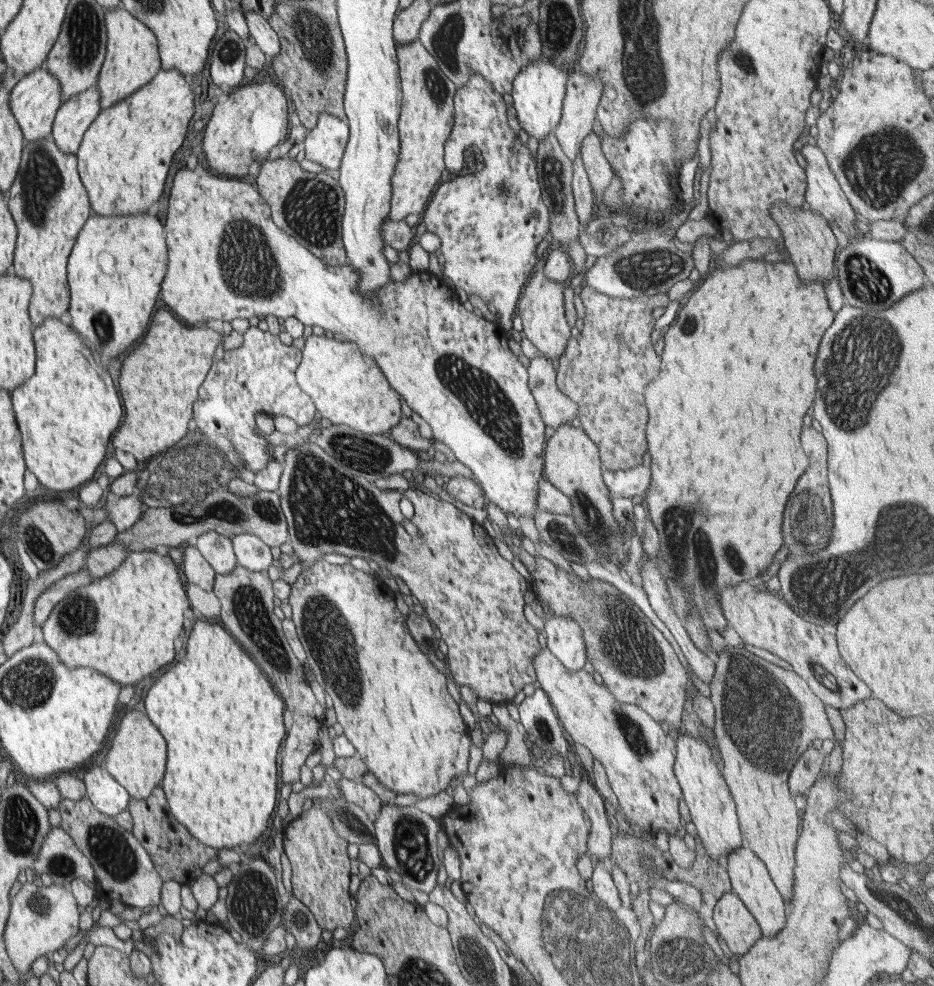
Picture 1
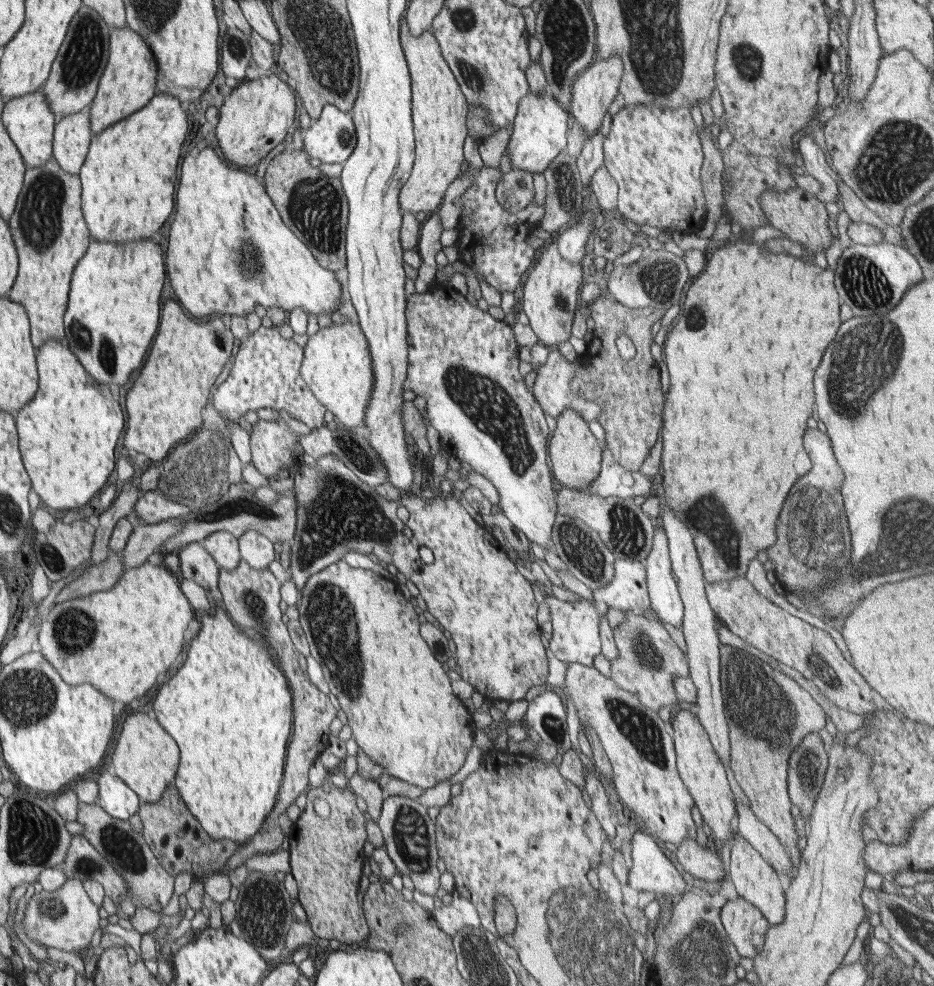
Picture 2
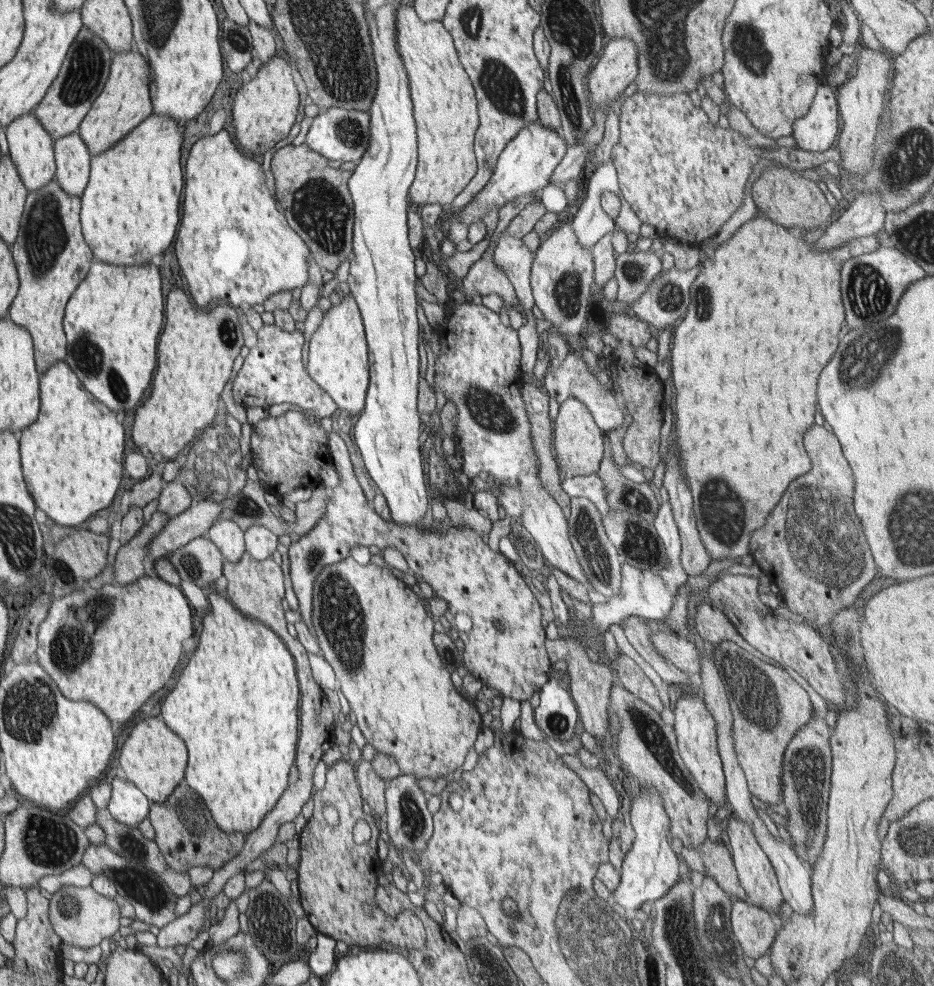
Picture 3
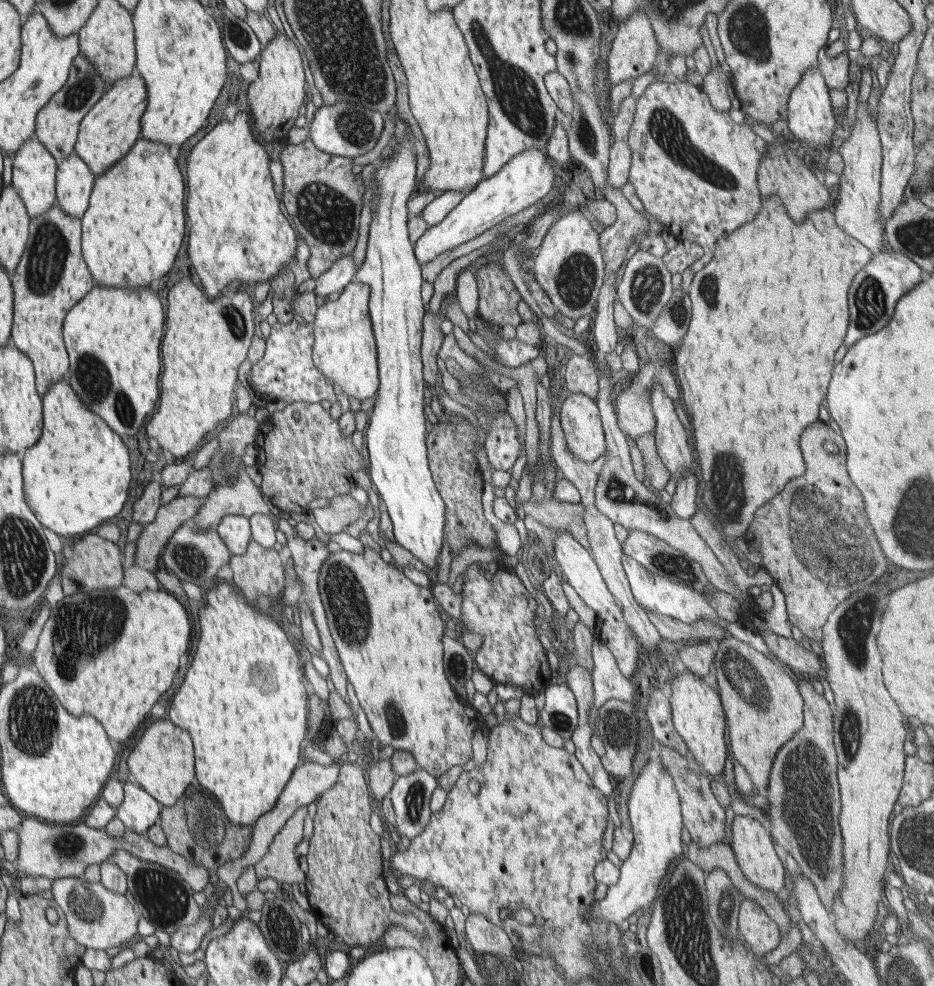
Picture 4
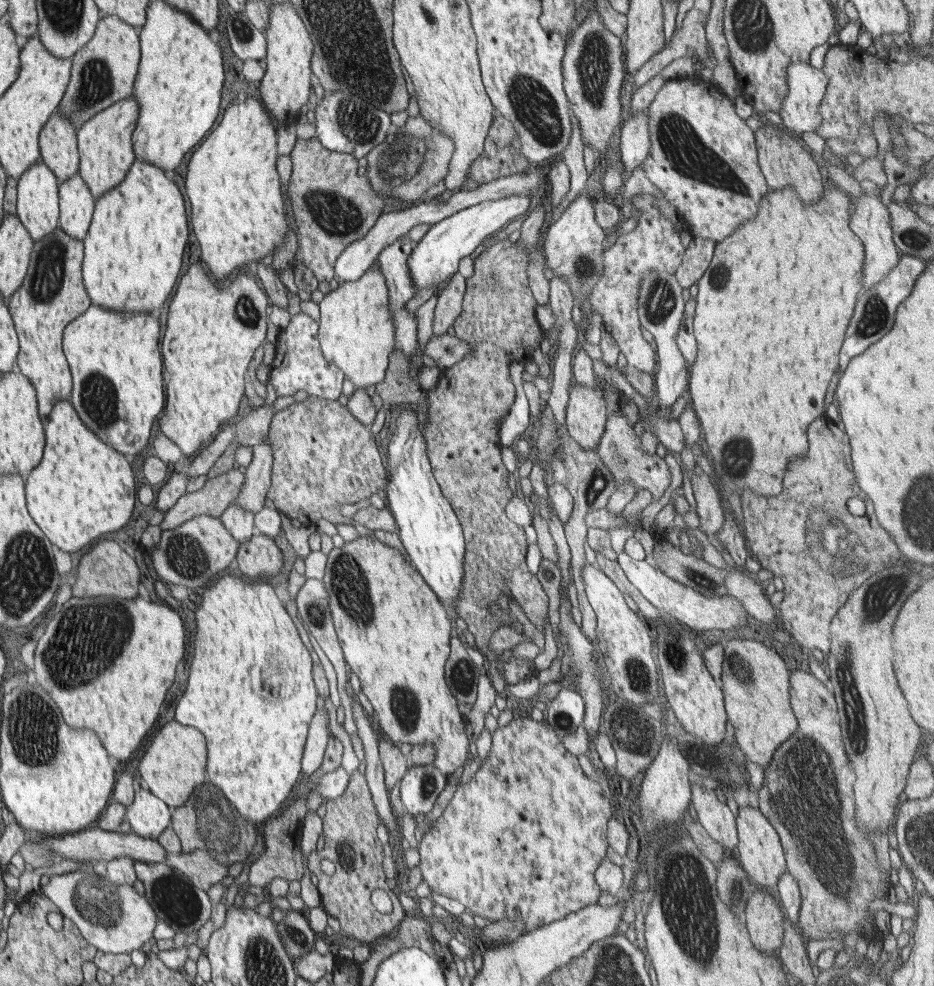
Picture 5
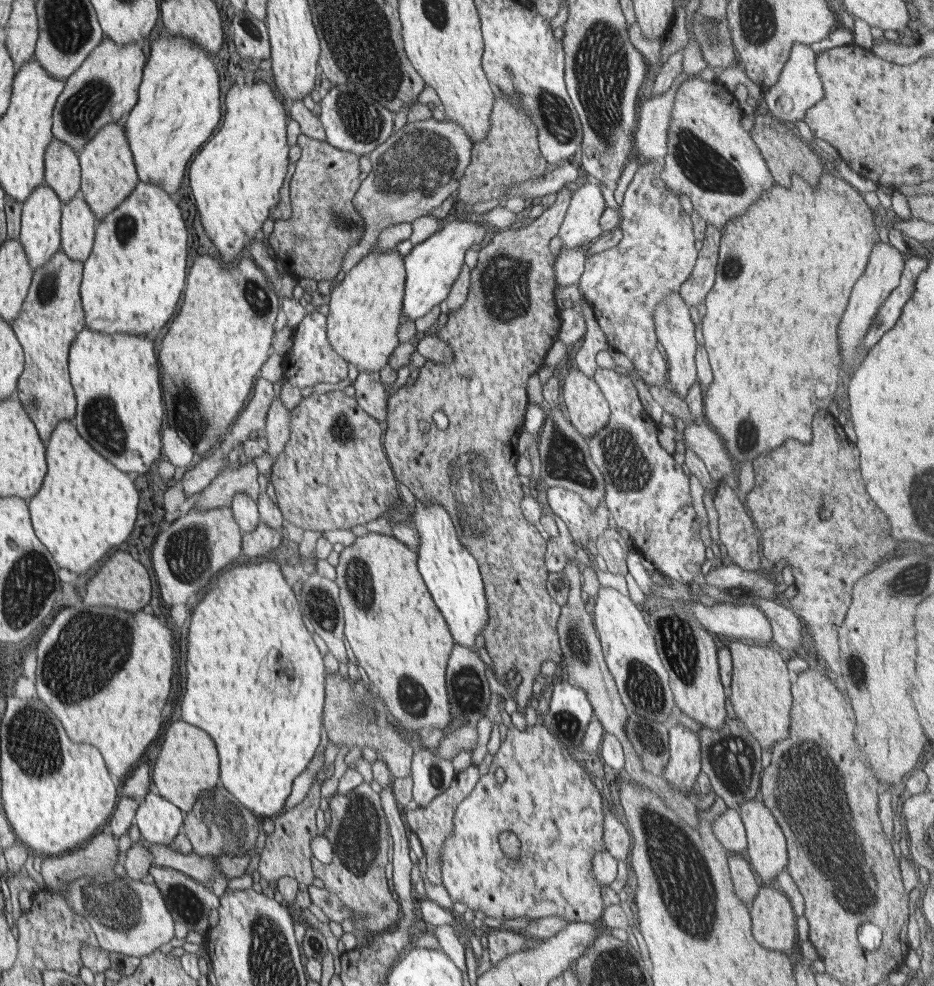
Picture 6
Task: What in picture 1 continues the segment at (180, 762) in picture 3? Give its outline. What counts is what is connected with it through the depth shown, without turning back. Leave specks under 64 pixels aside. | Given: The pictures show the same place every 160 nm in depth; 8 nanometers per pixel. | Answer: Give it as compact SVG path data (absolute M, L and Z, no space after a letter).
M128 711L120 722L120 728L112 740L112 746L106 754L106 770L135 799L148 798L153 790L163 782L168 764L168 743L157 726L144 712Z

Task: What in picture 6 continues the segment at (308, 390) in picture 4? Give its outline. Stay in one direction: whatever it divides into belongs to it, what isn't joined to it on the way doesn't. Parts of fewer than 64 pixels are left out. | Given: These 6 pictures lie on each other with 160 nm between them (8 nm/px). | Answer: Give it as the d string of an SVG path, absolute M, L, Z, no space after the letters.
M314 311L307 314L300 325L293 328L291 341L294 347L290 347L290 353L284 356L282 360L282 370L284 370L284 382L286 384L294 385L294 388L302 390L306 386L314 386L320 384L320 382L336 384L347 378L347 363L330 346L328 336L326 336L326 324L327 316L319 311Z

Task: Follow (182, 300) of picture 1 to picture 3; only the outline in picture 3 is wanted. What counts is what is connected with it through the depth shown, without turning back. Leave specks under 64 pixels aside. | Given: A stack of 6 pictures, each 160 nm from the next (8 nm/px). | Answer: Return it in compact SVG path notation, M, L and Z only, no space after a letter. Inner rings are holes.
M229 126L217 134L206 134L193 144L189 157L186 160L186 186L185 197L182 201L182 222L181 228L178 229L178 238L174 242L174 246L181 271L186 277L186 282L188 282L188 292L190 292L190 296L194 298L193 302L198 307L209 308L213 304L220 303L232 305L236 308L240 306L247 308L254 305L262 305L270 295L282 291L293 291L311 282L308 278L308 258L311 254L308 245L300 238L299 234L296 234L295 230L292 230L288 226L289 222L286 220L286 217L278 210L278 206L276 206L276 202L270 195L270 190L266 185L266 174L262 169L260 158L247 155L240 147L234 144L234 141L235 139ZM466 302L464 305L451 307L446 303L445 320L439 326L440 350L438 359L435 358L434 382L444 393L447 400L450 400L457 409L458 430L460 441L456 445L458 455L464 459L463 472L468 477L478 476L486 472L494 485L507 485L518 487L526 505L524 513L520 517L520 524L530 532L536 541L544 558L582 582L587 588L592 587L586 573L580 566L578 557L575 555L570 537L568 536L568 521L564 516L561 506L548 494L548 491L541 485L538 479L538 459L532 446L531 424L528 420L528 411L520 393L522 380L521 371L521 344L518 338L518 331L511 326L504 326L500 321L498 313L488 309L486 306Z

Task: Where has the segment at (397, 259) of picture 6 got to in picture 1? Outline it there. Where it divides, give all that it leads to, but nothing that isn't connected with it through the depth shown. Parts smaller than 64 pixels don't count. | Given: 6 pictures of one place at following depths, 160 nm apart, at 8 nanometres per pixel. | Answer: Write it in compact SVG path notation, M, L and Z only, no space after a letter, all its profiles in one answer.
M315 336L306 339L301 350L302 359L295 379L316 410L323 416L323 423L346 425L358 432L382 435L396 426L402 418L402 400L392 390L386 375L372 358L360 352L354 342Z

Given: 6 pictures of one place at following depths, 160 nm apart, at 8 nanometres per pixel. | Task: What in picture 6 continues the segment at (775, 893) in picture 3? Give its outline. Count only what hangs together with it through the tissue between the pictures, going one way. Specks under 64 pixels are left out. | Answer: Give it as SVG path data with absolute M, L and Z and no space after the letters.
M752 799L742 803L738 810L746 832L746 852L744 857L749 860L754 874L761 884L768 885L787 869L789 857L786 838L777 824L772 812L764 806L763 800Z

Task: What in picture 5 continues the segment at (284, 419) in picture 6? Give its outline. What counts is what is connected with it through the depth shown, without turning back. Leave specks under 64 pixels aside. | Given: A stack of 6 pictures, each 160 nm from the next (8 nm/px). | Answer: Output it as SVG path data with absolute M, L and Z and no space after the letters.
M267 433L259 445L253 446L253 459L246 470L244 486L234 503L253 513L265 506L264 499L272 482L272 463L274 451Z

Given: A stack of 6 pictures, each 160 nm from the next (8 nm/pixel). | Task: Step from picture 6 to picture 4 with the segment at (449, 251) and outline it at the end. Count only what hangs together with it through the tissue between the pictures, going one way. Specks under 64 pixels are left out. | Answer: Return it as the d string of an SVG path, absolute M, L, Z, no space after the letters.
M539 148L525 150L514 155L496 174L482 179L474 190L470 191L454 210L440 221L440 224L429 227L413 244L413 251L420 264L426 264L438 258L440 254L470 242L483 232L490 230L499 222L506 220L513 214L525 212L532 204L542 201L551 191L554 184L554 163Z

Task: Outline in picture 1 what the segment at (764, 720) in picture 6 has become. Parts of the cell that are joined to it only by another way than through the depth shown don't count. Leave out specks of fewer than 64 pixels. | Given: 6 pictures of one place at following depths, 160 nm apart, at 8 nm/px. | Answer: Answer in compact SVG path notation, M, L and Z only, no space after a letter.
M726 647L720 656L715 656L715 673L711 680L709 687L711 690L710 700L713 702L715 708L715 735L719 749L722 754L724 761L724 769L721 769L721 773L729 786L731 795L735 800L736 814L738 816L738 824L740 828L742 847L748 848L751 852L754 852L758 858L764 861L767 866L768 874L774 886L776 886L778 892L783 896L783 899L787 903L794 893L794 867L796 866L795 849L798 841L798 827L800 826L800 819L798 817L798 808L794 795L789 790L789 772L792 767L799 760L801 754L812 744L813 740L820 738L820 740L834 739L835 734L833 733L833 726L830 724L829 718L825 711L825 704L815 695L813 689L809 684L796 672L786 670L783 667L778 667L765 659L750 653L746 649L739 647Z

